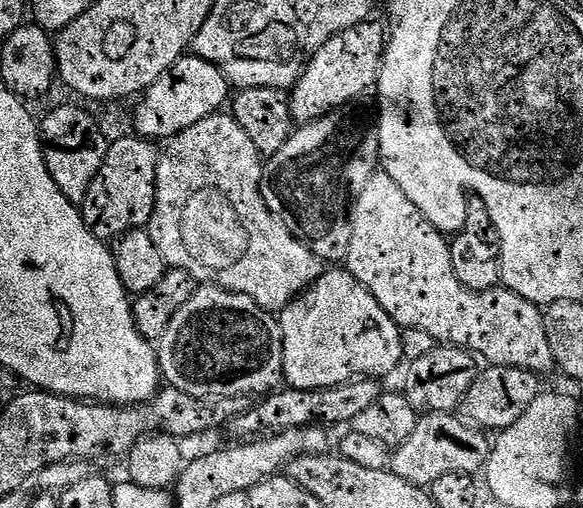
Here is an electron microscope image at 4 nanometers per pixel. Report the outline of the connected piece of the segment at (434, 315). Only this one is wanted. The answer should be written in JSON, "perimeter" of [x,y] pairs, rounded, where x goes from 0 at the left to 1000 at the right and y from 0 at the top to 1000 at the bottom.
{"perimeter":[[[659,337],[642,339],[638,352],[624,360],[624,376],[617,376],[607,396],[604,486],[590,522],[691,650],[712,648],[717,656],[732,656],[744,669],[739,673],[804,687],[815,703],[842,720],[895,724],[921,738],[933,738],[952,724],[947,683],[940,683],[931,610],[866,565],[828,577],[813,577],[796,565],[789,549],[782,549],[782,533],[775,526],[772,474],[746,443],[734,439],[734,431],[727,431],[720,407],[714,407],[714,400],[686,376],[679,352]]]}

